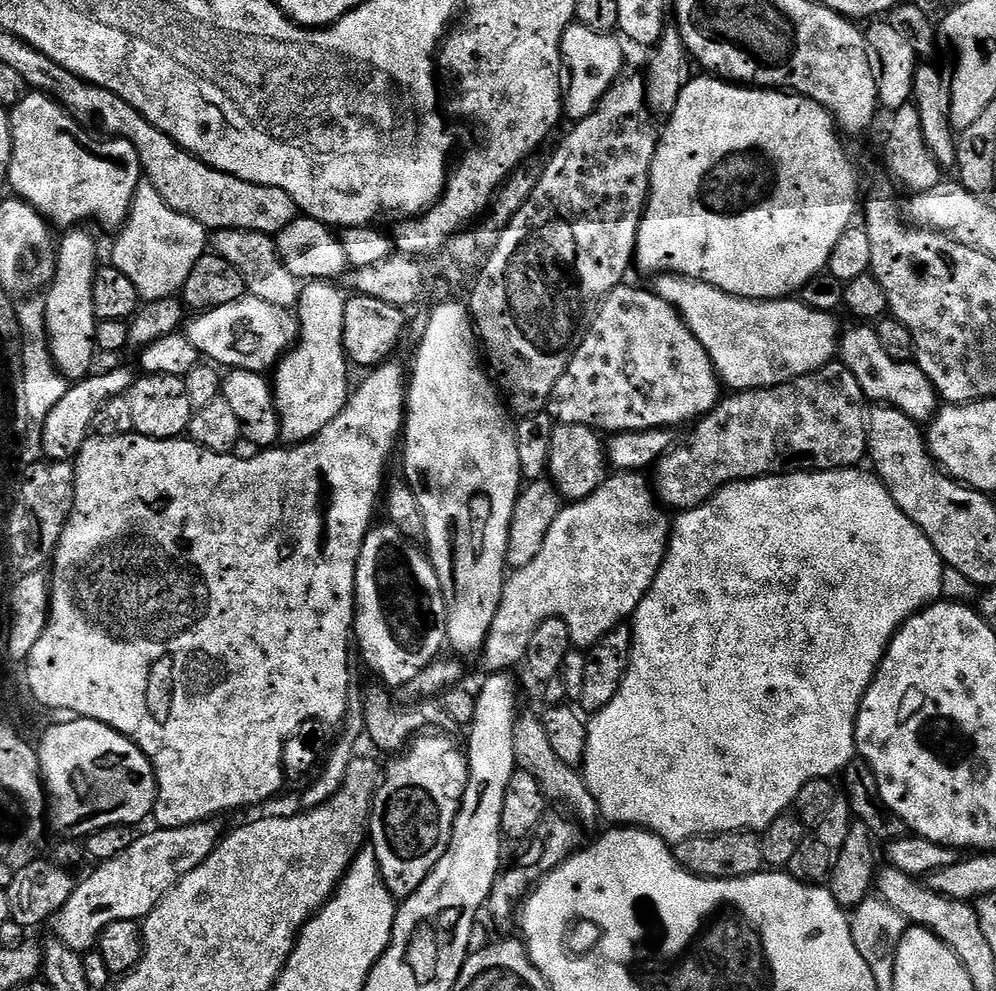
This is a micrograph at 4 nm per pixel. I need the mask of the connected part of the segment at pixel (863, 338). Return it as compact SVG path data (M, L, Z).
M858 324L850 330L845 329L840 337L838 356L843 364L858 378L858 386L862 386L865 397L872 396L881 405L902 410L911 420L928 422L935 417L938 411L938 397L930 378L922 374L922 370L914 362L908 364L904 360L895 360L884 349L880 336L875 327Z

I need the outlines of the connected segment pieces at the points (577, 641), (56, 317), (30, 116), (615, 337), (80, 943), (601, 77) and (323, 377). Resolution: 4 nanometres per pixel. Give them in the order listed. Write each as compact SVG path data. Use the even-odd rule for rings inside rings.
M616 472L604 479L598 490L594 490L594 494L586 499L565 503L546 533L542 550L538 550L538 561L552 560L544 576L540 600L548 607L548 616L556 616L566 622L570 638L577 649L592 648L603 636L610 634L610 630L635 616L636 607L642 598L646 598L654 578L660 572L664 555L668 553L673 521L656 499L653 485L646 477L638 472Z
M72 230L58 244L56 258L56 278L54 286L47 289L42 303L46 310L48 323L48 345L52 357L56 359L56 367L88 368L92 364L92 355L97 355L96 347L96 311L94 310L94 294L92 293L92 277L94 263L91 256L96 252L96 244L84 230Z
M29 91L23 98L10 109L10 119L12 122L12 157L10 158L10 166L8 167L8 183L9 189L13 188L15 195L28 204L31 208L36 209L49 225L55 226L57 229L72 230L83 220L93 220L96 224L101 224L104 228L112 228L111 230L119 230L123 228L128 220L128 215L132 209L134 202L134 194L138 190L138 186L142 183L142 169L140 167L140 155L138 150L134 150L134 146L125 140L115 138L101 138L99 135L93 134L89 129L83 128L75 118L65 110L58 101L52 99L47 92Z
M621 286L616 288L610 295L603 297L599 301L600 309L596 312L596 317L592 320L592 325L587 325L586 331L581 335L580 343L576 345L574 354L568 363L568 369L562 374L562 378L558 378L558 382L552 388L552 396L548 400L546 409L553 421L561 424L581 424L582 426L590 426L604 434L613 432L629 432L630 430L650 430L651 428L667 428L675 429L675 424L684 424L695 421L701 416L705 416L707 412L712 411L722 399L722 381L716 374L716 368L712 364L710 354L706 354L706 350L702 346L702 342L698 342L698 338L694 338L694 334L686 326L684 319L680 317L680 313L676 311L674 306L670 306L670 302L666 302L661 296L656 295L655 291L648 290L643 292L640 288L628 288L629 286Z
M210 819L177 828L156 826L153 827L153 832L148 832L145 836L137 835L136 841L127 850L122 850L118 858L99 861L93 867L96 869L85 880L81 879L77 883L74 894L66 898L66 906L56 912L50 924L50 928L56 931L53 932L55 939L66 942L66 946L70 946L75 952L85 954L97 947L102 930L106 930L106 926L127 920L143 921L144 917L154 910L154 906L158 906L158 902L162 902L162 898L170 894L170 890L174 890L174 886L178 886L178 882L186 878L186 874L190 874L190 870L198 870L198 866L202 866L202 862L210 858L210 854L222 839L222 831L220 832L216 824L219 823L215 819Z
M579 22L564 31L560 49L566 65L566 95L564 98L564 116L569 121L584 120L597 102L610 90L610 86L619 80L624 68L624 52L620 49L621 41L615 35L607 32L595 32ZM624 68L624 69L623 69Z
M309 280L299 289L300 334L294 347L274 369L272 385L276 409L280 415L280 438L288 446L304 444L330 426L330 422L334 422L334 418L338 418L346 406L350 395L350 361L344 355L342 338L346 296L336 286L326 280Z

